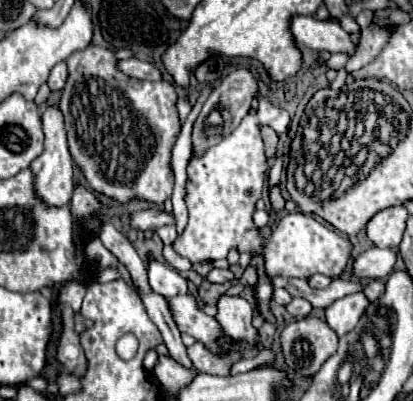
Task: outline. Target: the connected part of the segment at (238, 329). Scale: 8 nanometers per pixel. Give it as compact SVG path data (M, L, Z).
M221 295L217 299L217 323L223 327L225 335L237 341L255 341L259 339L257 329L251 325L253 309L247 299Z

